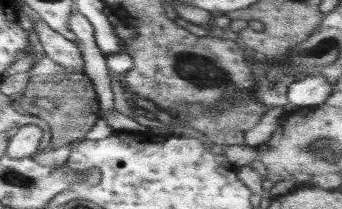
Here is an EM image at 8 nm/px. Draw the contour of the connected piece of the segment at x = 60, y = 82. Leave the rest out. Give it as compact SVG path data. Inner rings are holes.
M73 72L68 79L59 79L47 74L31 76L26 84L23 98L21 98L19 104L22 106L23 112L27 115L37 116L39 119L47 122L51 127L53 137L51 138L50 144L53 146L53 149L65 146L65 144L69 145L69 142L75 142L75 140L83 140L87 132L89 132L97 120L101 118L94 86L85 72L83 72L83 74ZM39 99L48 99L58 108L53 112L40 110L36 106L36 101Z

